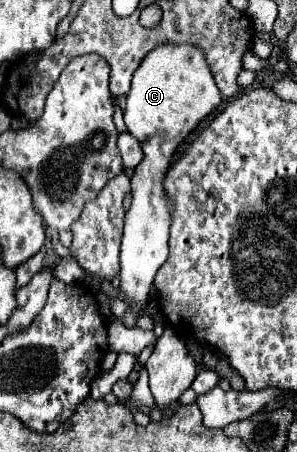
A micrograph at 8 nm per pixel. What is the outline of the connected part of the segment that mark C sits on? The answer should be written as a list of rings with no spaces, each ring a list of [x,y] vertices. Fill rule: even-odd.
[[[164,44],[158,46],[140,68],[134,72],[132,88],[126,98],[124,120],[128,132],[140,140],[144,160],[136,166],[130,178],[132,202],[124,218],[124,238],[120,248],[120,290],[136,302],[128,312],[142,314],[140,304],[148,300],[148,290],[158,268],[168,258],[168,236],[172,220],[172,202],[164,190],[166,172],[174,160],[178,146],[188,134],[222,102],[220,90],[210,74],[206,58],[190,44]]]

